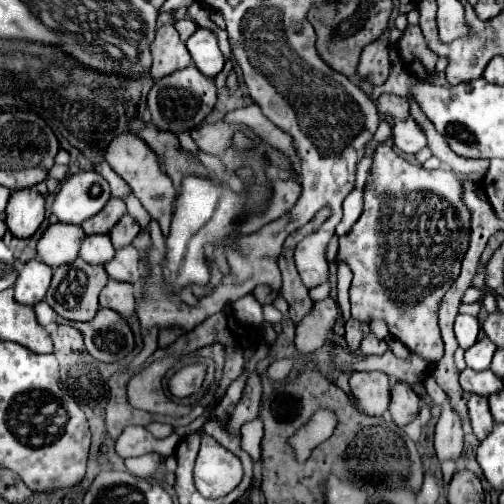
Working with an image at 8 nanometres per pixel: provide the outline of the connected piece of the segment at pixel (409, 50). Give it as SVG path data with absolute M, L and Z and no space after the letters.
M408 25L402 39L398 41L398 53L404 65L420 79L426 79L428 75L436 73L435 65L439 57L436 57L424 41L424 35L418 25Z

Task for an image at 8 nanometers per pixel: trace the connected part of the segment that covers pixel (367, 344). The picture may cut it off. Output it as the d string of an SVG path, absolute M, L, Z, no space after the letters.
M372 331L362 339L362 345L360 345L360 351L362 351L364 355L382 355L386 349L388 349L386 341L378 339Z

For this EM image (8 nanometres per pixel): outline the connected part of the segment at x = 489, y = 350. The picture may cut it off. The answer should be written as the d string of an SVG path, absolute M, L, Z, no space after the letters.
M482 337L466 351L466 365L474 371L484 371L490 367L494 351L496 351L496 345L488 337Z

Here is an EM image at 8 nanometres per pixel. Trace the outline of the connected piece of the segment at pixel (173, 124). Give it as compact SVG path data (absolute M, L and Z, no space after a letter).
M188 65L186 69L174 71L172 75L166 75L158 81L154 81L154 87L148 93L148 111L152 117L152 125L160 131L170 133L188 133L194 127L198 127L206 115L212 111L216 103L216 85L210 77L202 75L196 65Z

